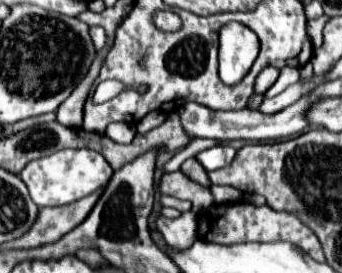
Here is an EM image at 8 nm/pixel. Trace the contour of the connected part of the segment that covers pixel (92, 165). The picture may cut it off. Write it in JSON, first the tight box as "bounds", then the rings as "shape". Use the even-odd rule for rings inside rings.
{"bounds":[20,149,112,207],"shape":[[[62,149],[44,159],[30,161],[20,173],[20,179],[26,183],[30,197],[38,207],[60,207],[80,201],[102,189],[108,183],[108,177],[112,177],[110,163],[92,149]]]}

